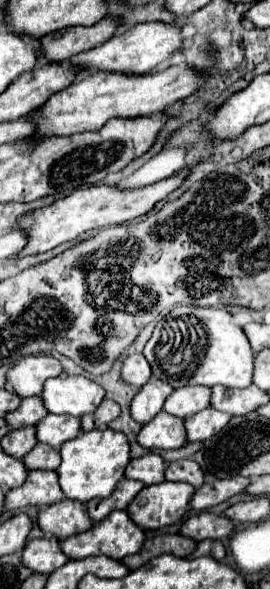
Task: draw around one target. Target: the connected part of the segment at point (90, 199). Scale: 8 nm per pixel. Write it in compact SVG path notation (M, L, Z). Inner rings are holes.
M183 168L181 172L169 176L161 182L155 182L155 184L149 184L149 186L143 186L143 188L135 188L135 190L123 190L123 188L105 186L105 184L95 184L95 186L89 186L89 188L77 188L67 198L61 198L61 200L53 202L47 208L33 210L33 212L19 218L19 222L27 216L35 218L33 226L23 228L29 234L29 242L19 252L19 256L53 250L55 246L59 246L63 242L69 242L69 240L75 240L79 234L89 232L93 228L107 228L107 226L113 226L113 224L125 224L129 220L135 220L143 214L147 214L149 210L153 210L153 206L159 200L165 200L173 190L177 190L189 174L191 174L191 168Z

